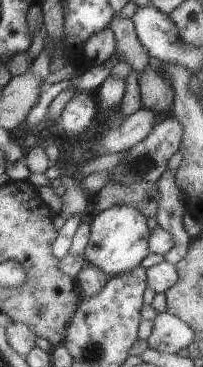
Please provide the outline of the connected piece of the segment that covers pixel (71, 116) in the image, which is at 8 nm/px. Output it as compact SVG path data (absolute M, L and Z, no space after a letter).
M79 90L67 102L60 116L60 122L66 134L82 138L96 117L97 106L93 99L90 92Z

